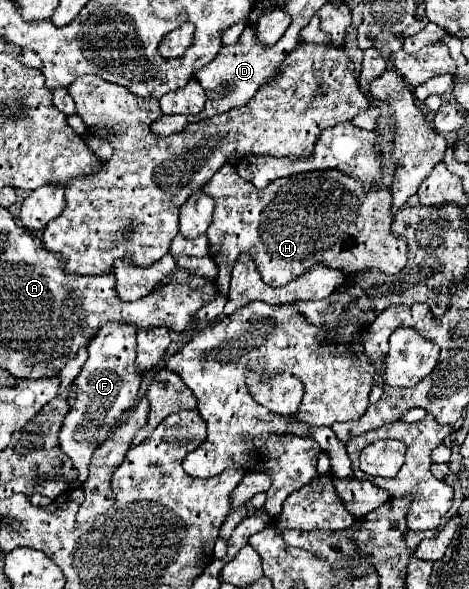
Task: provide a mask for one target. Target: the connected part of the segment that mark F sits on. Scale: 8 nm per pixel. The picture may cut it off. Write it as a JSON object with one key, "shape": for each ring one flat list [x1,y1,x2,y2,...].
{"shape":[[104,323,96,339,90,341,88,353,90,357,74,381,78,393,70,397,70,411,60,429,60,447,78,471,72,485,88,479,92,451,108,437,108,431,120,423,122,413,136,405,142,383,140,371,136,371,136,327,128,327,128,323]]}

